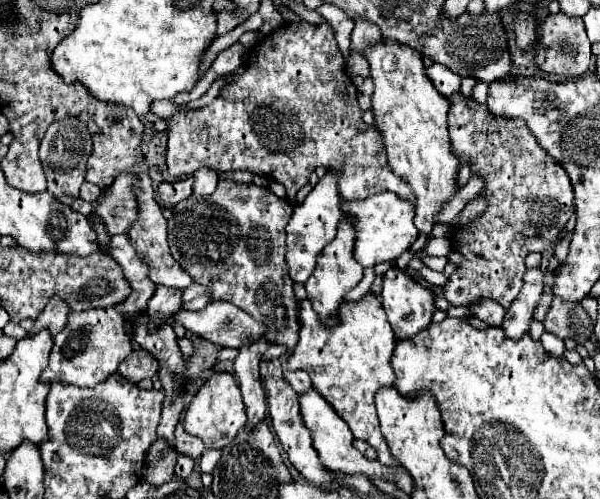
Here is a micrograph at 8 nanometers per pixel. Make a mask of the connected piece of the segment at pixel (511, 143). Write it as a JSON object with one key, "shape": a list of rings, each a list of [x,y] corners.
{"shape":[[[457,92],[457,94],[453,94],[453,98],[449,98],[449,118],[447,118],[447,120],[449,120],[449,140],[451,140],[451,148],[453,148],[453,154],[457,154],[459,166],[471,164],[471,174],[481,176],[483,182],[485,182],[485,192],[483,192],[481,196],[487,198],[487,210],[485,210],[477,220],[471,220],[467,226],[455,230],[455,236],[453,236],[453,250],[461,252],[461,254],[463,254],[463,260],[461,260],[461,264],[457,266],[457,270],[451,274],[449,284],[443,286],[443,290],[445,290],[445,300],[447,300],[451,306],[469,306],[469,304],[477,304],[477,302],[489,298],[489,300],[499,302],[499,304],[507,310],[507,308],[511,306],[511,302],[517,298],[519,290],[521,290],[523,272],[525,272],[525,262],[523,262],[523,258],[525,258],[529,252],[545,252],[545,250],[549,250],[549,246],[555,246],[559,232],[565,228],[567,220],[569,220],[571,214],[575,212],[575,210],[573,210],[573,188],[571,188],[569,176],[565,174],[565,170],[561,168],[561,164],[555,162],[555,160],[537,144],[537,140],[533,138],[533,134],[529,132],[527,124],[525,124],[521,118],[493,116],[493,114],[489,114],[489,110],[487,110],[483,104],[477,104],[477,102],[469,100],[469,98],[465,98],[461,92]]]}

